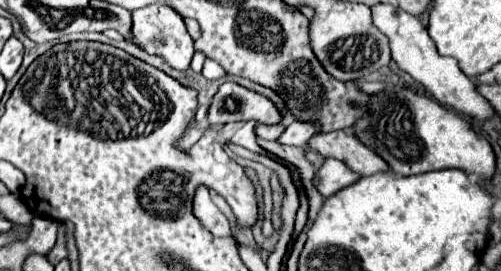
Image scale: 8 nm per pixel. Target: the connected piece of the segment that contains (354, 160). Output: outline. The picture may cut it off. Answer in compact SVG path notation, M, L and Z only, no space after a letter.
M348 129L314 135L310 139L310 147L322 153L324 157L344 161L350 169L354 169L362 177L374 175L378 171L388 171L388 165L372 149L362 145Z

